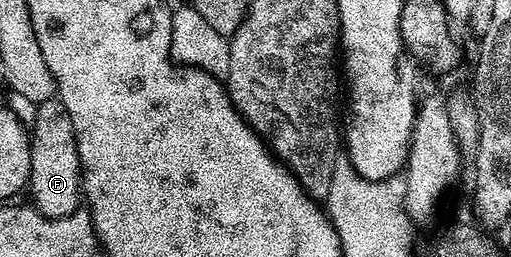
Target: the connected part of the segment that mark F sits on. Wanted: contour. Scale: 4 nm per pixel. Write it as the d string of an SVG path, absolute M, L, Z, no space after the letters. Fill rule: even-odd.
M48 98L33 108L34 129L29 132L31 173L28 184L29 202L35 211L49 219L68 217L79 210L84 199L82 189L82 162L78 156L76 137L68 109L61 99Z

